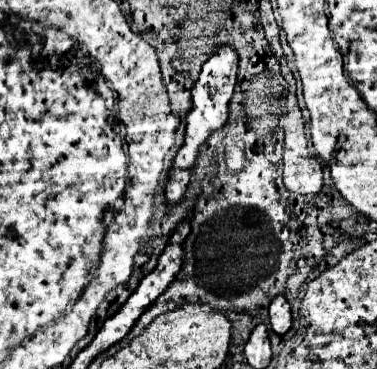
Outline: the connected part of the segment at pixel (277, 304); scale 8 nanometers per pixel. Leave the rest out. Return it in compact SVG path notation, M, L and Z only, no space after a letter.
M276 296L270 304L270 324L276 334L286 334L292 326L292 314L290 304L284 296Z

